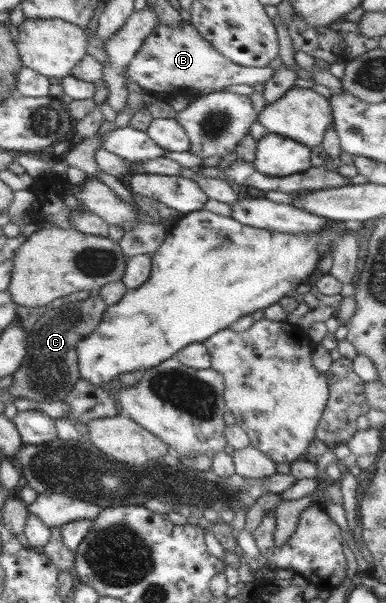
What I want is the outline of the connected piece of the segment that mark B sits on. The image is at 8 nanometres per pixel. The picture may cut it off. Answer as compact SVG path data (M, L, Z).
M183 21L183 25L181 25L179 29L171 29L171 27L167 27L167 25L161 23L157 25L157 27L151 31L149 37L145 38L140 51L126 68L126 73L129 74L129 78L137 83L137 85L141 86L142 89L153 91L156 93L158 99L169 101L179 95L185 95L185 93L189 93L191 97L195 98L222 91L222 89L225 89L228 85L252 86L255 85L255 83L265 83L273 77L275 64L261 68L234 65L231 63L231 60L227 60L217 53L213 45L207 43L207 41L197 33L197 29L193 27L189 21Z

